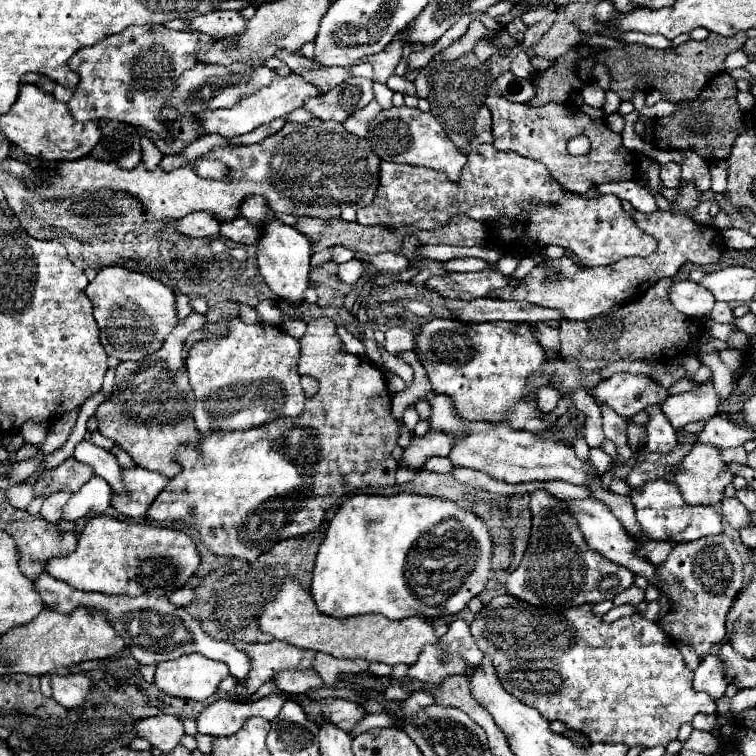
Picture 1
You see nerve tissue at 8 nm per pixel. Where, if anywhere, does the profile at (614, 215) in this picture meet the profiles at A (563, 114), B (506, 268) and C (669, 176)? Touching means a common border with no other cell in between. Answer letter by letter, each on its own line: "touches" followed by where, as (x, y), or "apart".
A: touches (543, 165)
B: touches (513, 254)
C: apart

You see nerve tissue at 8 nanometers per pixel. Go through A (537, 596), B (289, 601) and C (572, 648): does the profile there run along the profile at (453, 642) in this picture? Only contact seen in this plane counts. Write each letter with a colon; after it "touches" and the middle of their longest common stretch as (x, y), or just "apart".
A: apart
B: touches (423, 650)
C: touches (475, 640)

